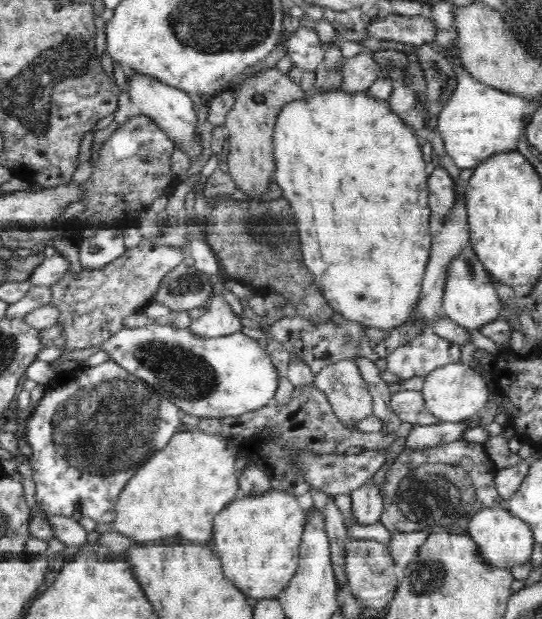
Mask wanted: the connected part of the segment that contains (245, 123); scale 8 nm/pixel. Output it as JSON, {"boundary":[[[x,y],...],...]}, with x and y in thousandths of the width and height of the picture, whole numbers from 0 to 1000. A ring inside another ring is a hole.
{"boundary":[[[509,107],[489,110],[489,113],[472,116],[465,123],[450,124],[446,131],[439,131],[424,145],[434,153],[434,171],[426,173],[411,200],[423,210],[421,276],[434,292],[439,307],[446,313],[454,313],[454,323],[487,325],[480,317],[493,307],[494,294],[504,291],[504,281],[507,278],[507,195],[513,194],[513,184],[522,173],[535,170],[537,165],[557,163],[559,158],[566,158],[566,153],[531,120],[518,116]]]}

